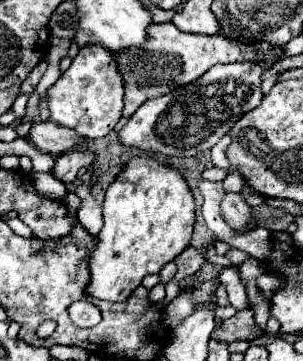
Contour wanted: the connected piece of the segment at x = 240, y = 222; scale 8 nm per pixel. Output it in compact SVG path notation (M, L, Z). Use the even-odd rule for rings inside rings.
M226 194L222 204L220 204L222 216L238 232L248 232L252 228L252 210L242 198L242 194Z

